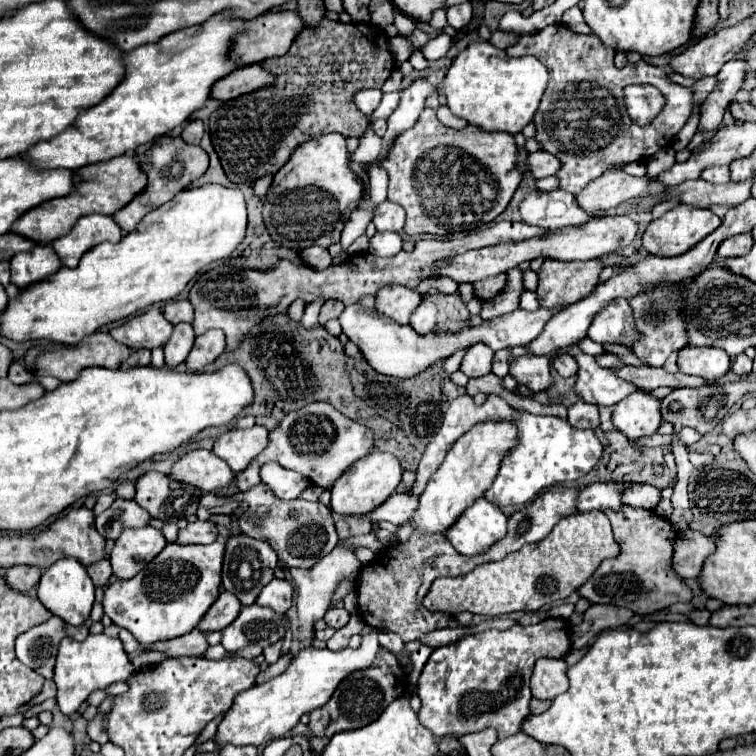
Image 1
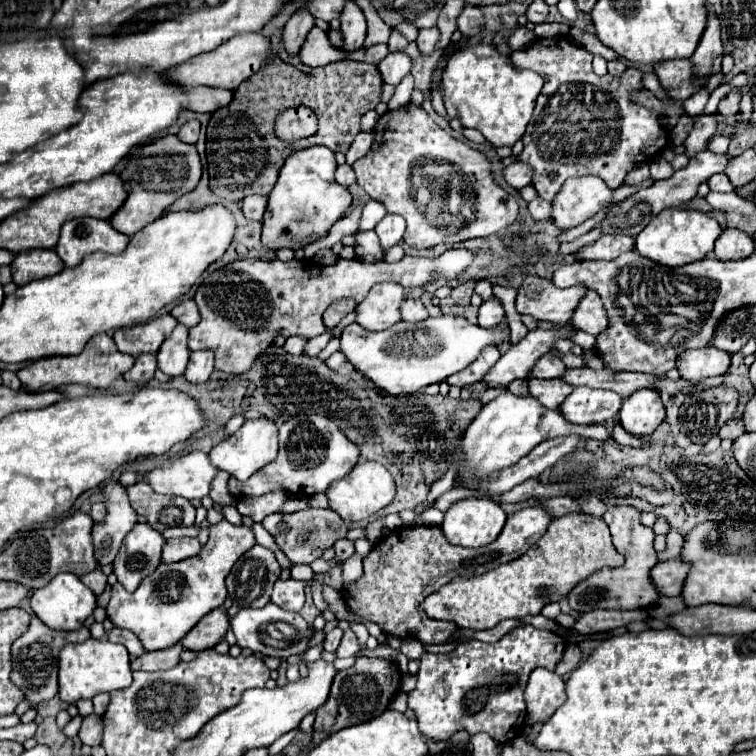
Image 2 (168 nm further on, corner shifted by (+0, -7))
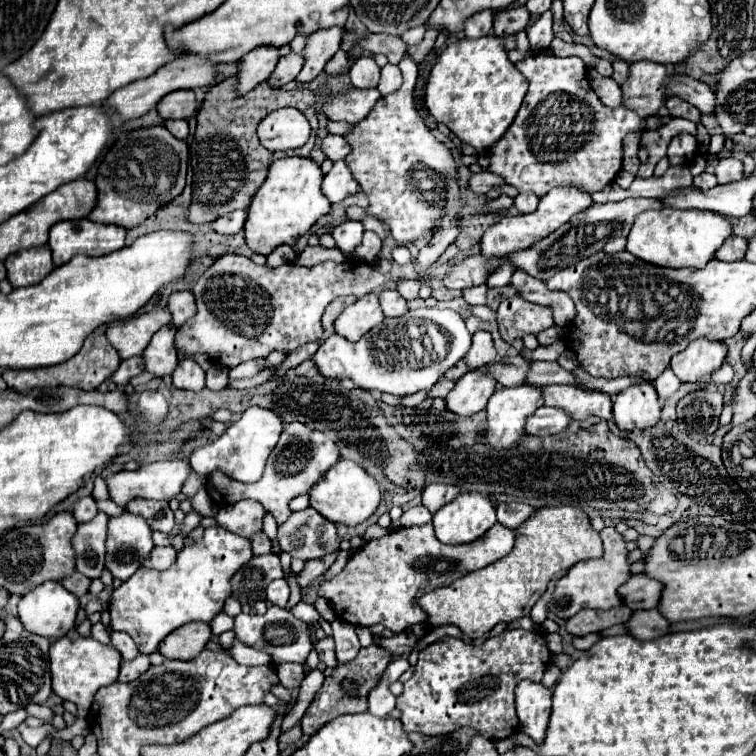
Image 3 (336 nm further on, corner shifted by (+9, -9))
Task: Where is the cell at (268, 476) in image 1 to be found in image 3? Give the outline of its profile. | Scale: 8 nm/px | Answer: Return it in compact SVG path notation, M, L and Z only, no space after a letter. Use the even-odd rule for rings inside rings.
M242 499L234 505L226 505L218 511L216 521L220 527L242 535L242 537L250 537L252 533L262 529L262 517L264 517L266 509L252 499Z

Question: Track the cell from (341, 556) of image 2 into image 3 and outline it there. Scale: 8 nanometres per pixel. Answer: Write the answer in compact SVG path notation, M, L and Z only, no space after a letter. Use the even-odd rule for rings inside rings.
M330 553L330 555L326 555L326 557L322 557L322 559L308 561L308 563L304 565L302 573L298 575L300 587L306 587L306 585L308 585L312 579L316 579L316 577L324 575L324 573L330 569L330 565L336 561L336 557L338 557L338 553Z

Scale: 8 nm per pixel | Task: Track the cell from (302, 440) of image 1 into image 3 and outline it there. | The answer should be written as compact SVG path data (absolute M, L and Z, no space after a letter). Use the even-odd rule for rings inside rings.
M286 423L282 437L280 437L278 445L272 449L266 469L264 469L264 475L258 483L246 485L246 483L230 479L222 471L214 471L208 477L208 495L216 505L236 503L240 499L254 499L254 501L262 503L264 509L274 515L278 525L282 525L292 513L288 503L294 497L308 493L312 489L312 485L318 479L322 479L330 467L334 467L338 463L338 459L340 459L338 445L334 445L334 441L330 441L330 437L324 431L310 429L304 423Z

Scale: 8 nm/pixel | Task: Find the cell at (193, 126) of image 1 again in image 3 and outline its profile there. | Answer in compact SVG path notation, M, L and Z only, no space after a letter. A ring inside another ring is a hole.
M170 119L170 121L166 121L166 129L174 135L174 137L178 137L178 139L186 139L188 137L188 123L184 121L184 119Z

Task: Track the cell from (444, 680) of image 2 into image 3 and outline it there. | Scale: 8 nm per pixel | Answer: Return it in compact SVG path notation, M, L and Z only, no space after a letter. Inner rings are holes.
M512 629L502 631L496 637L486 639L480 645L468 645L462 639L440 639L432 645L428 645L424 651L420 651L418 663L414 667L414 675L404 683L404 691L398 695L396 707L402 711L402 725L406 733L418 731L422 735L446 735L460 727L472 727L478 731L478 735L498 741L514 735L518 731L518 717L514 709L514 687L520 679L532 679L542 681L544 671L548 669L552 661L550 649L546 645L546 639L538 631L524 631L524 629Z

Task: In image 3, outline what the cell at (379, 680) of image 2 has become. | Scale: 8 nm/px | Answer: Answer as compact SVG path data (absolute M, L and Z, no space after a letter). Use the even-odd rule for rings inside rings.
M372 643L370 647L360 649L360 653L356 655L356 659L338 665L330 677L326 677L324 685L320 687L320 691L316 693L312 705L306 709L300 727L304 735L314 735L322 725L326 725L328 721L340 717L340 715L354 715L354 713L366 713L368 711L368 693L378 685L378 681L382 679L384 669L390 663L390 653L386 649L382 649L380 645Z

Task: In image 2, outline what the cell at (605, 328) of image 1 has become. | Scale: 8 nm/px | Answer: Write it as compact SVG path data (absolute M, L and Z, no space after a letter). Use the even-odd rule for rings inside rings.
M587 289L571 317L571 323L591 335L599 335L599 331L607 327L607 313L603 311L603 303L599 303L599 295L595 295L595 291Z

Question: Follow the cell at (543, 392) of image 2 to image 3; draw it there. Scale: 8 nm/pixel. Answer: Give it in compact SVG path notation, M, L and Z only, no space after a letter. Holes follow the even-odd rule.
M548 385L542 387L544 405L566 409L576 421L588 415L598 415L606 421L612 419L612 399L600 391L582 391L572 385Z

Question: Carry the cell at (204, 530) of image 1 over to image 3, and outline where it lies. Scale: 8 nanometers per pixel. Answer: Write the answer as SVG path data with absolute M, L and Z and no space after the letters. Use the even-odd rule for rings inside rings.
M154 547L150 557L146 557L146 561L142 561L142 565L148 569L164 571L164 569L172 567L174 561L176 561L176 549L174 547Z

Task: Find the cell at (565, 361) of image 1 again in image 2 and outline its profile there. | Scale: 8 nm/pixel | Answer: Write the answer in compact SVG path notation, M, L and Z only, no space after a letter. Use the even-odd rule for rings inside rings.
M547 353L533 365L531 377L535 377L535 379L555 379L555 377L561 377L563 371L565 371L565 365L561 363L561 359L557 359L553 353Z

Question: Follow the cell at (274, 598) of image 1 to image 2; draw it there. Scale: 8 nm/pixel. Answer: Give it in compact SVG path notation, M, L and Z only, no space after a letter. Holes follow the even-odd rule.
M277 579L275 587L273 587L273 595L271 601L275 605L279 605L281 609L287 611L301 611L303 603L305 603L305 583L303 581L295 581L295 579Z

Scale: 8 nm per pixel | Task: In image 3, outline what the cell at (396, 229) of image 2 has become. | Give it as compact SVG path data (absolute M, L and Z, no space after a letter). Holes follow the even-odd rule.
M364 231L364 239L362 243L358 245L356 249L356 259L360 261L366 261L366 263L374 263L378 253L380 253L380 247L382 247L382 239L374 233L374 231Z

